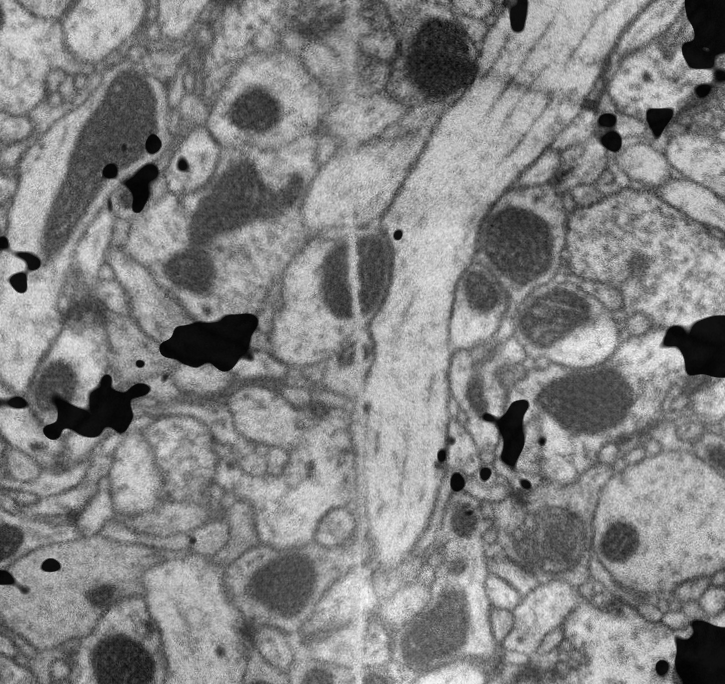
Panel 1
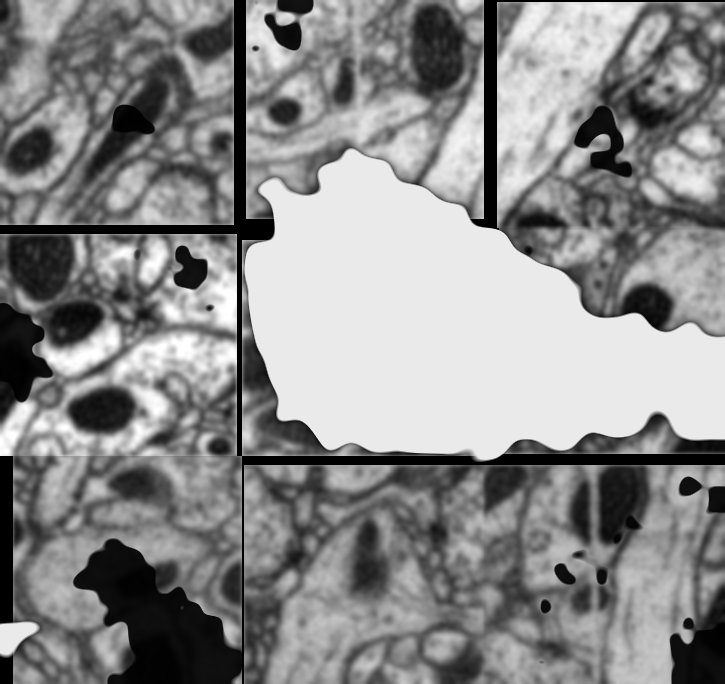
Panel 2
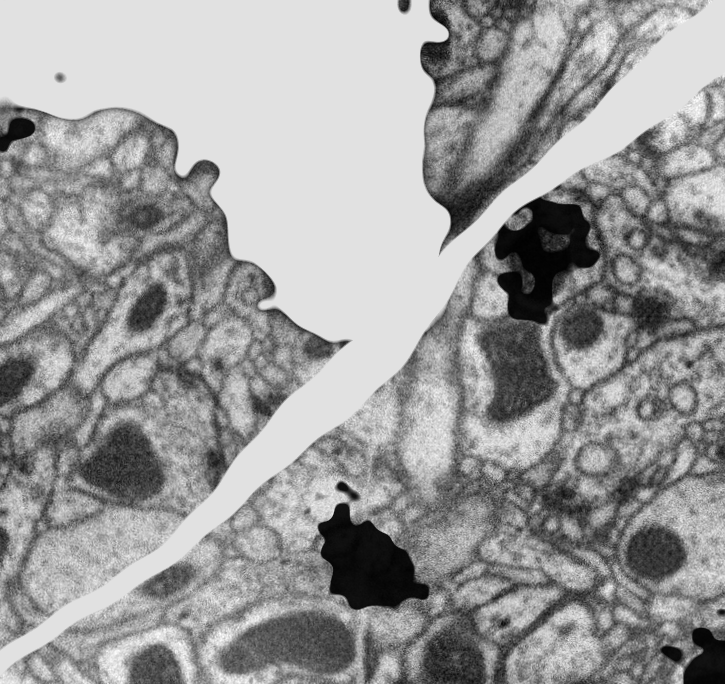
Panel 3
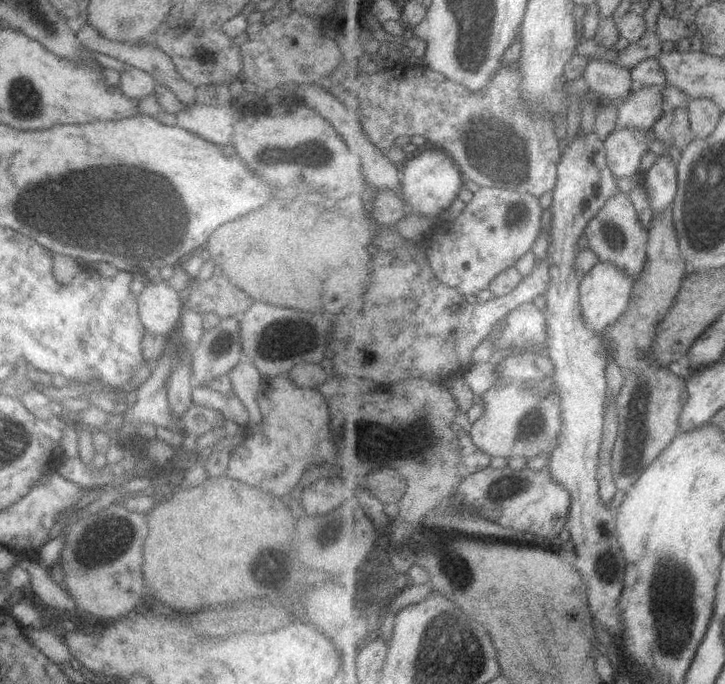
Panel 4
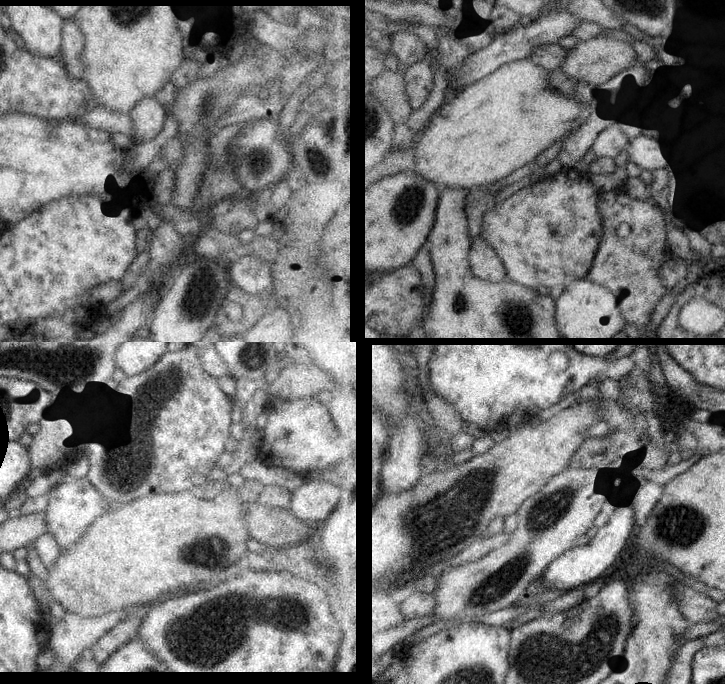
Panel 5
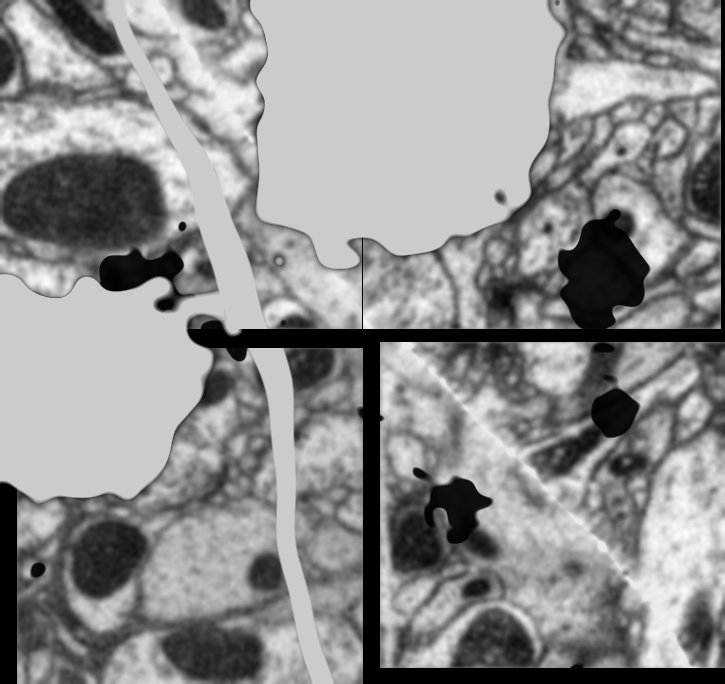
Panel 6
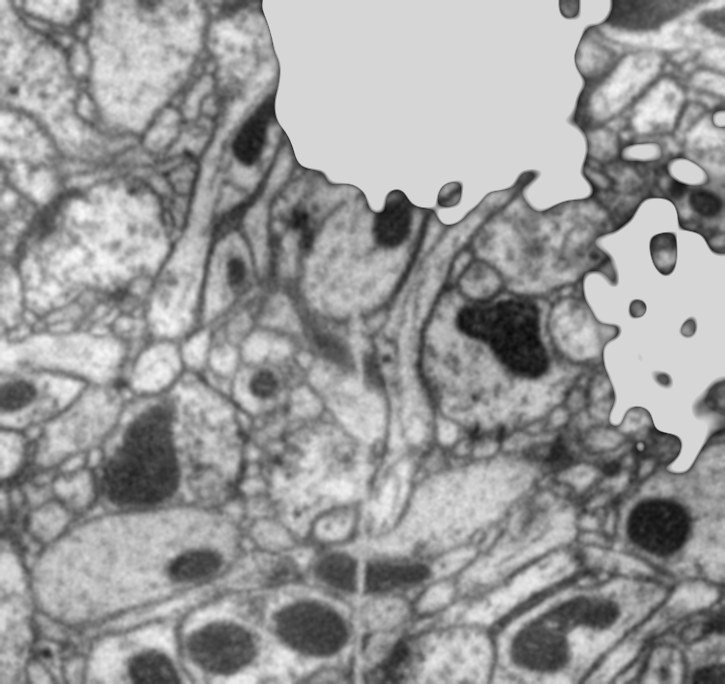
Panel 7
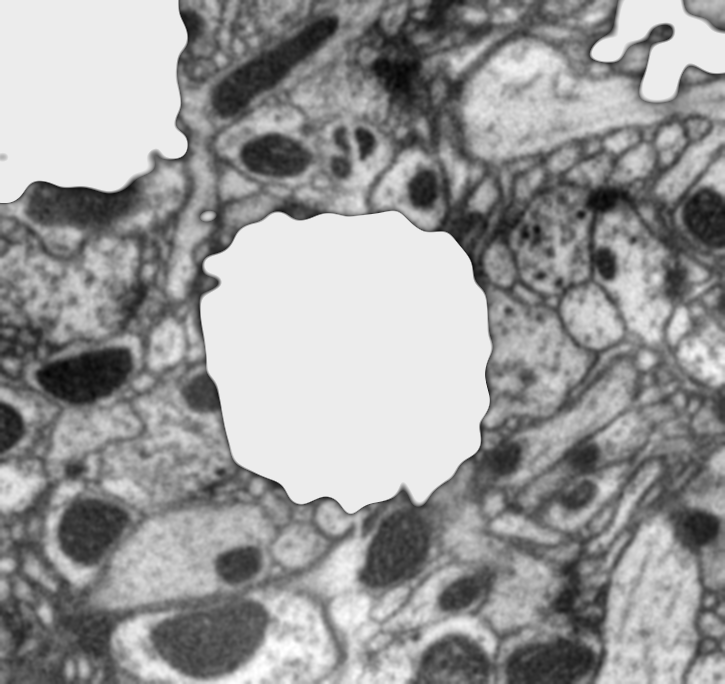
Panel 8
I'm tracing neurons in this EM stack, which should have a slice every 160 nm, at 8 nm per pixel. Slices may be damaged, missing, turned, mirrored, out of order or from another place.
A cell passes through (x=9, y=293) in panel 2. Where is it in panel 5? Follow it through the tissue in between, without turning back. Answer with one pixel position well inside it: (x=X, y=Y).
(x=485, y=261)

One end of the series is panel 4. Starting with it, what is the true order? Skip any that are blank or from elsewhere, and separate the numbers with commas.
4, 6, 8, 5, 7, 3, 2, 1

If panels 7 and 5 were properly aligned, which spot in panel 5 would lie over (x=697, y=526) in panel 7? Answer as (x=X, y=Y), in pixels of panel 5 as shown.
(x=700, y=533)

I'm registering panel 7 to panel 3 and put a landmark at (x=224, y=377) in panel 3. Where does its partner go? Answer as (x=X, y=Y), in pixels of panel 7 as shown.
(x=247, y=398)

